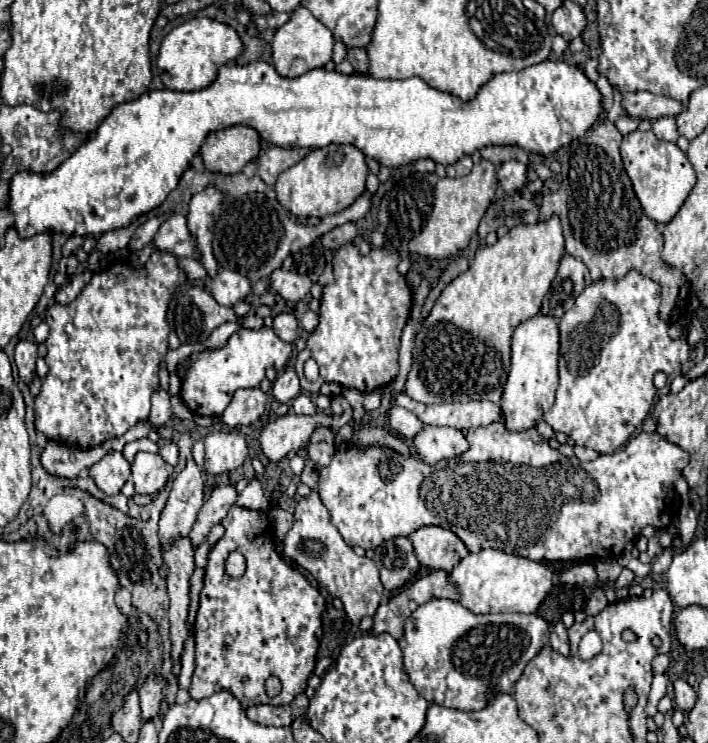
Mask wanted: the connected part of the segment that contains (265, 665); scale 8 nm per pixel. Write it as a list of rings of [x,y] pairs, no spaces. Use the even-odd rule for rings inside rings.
[[[232,505],[228,517],[222,521],[226,533],[212,547],[206,565],[204,589],[200,593],[200,607],[196,615],[196,669],[190,683],[190,697],[204,699],[218,691],[230,691],[244,709],[260,703],[288,705],[298,693],[304,693],[306,683],[314,671],[314,661],[322,637],[320,615],[326,609],[326,599],[314,589],[300,571],[294,571],[274,549],[274,521],[256,509]],[[232,551],[240,551],[246,557],[246,571],[240,579],[226,573],[226,559]],[[274,675],[282,683],[282,691],[276,697],[268,697],[264,691],[266,679]]]

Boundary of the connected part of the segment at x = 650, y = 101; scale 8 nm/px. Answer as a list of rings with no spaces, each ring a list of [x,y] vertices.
[[[648,91],[626,93],[622,99],[622,109],[632,119],[658,119],[664,115],[678,115],[684,109],[684,103],[672,101],[670,97],[660,97]]]

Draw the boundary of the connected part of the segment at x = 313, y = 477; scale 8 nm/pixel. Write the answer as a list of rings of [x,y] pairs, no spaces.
[[[307,448],[300,449],[297,454],[304,458],[305,467],[300,474],[300,480],[306,484],[312,491],[319,491],[318,472],[315,463],[310,459]]]

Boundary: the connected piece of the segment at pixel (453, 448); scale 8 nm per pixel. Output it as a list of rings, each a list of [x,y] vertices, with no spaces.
[[[424,427],[416,437],[414,445],[418,449],[418,455],[434,465],[442,459],[450,459],[456,455],[462,455],[468,449],[468,443],[464,435],[458,429],[452,427]]]

